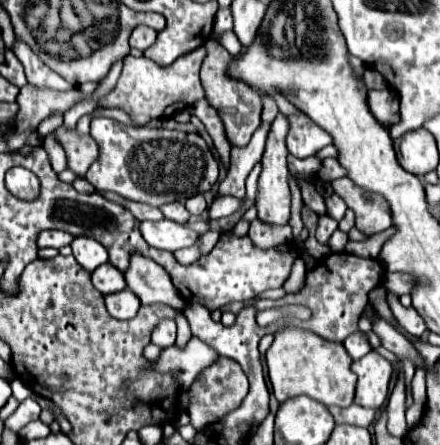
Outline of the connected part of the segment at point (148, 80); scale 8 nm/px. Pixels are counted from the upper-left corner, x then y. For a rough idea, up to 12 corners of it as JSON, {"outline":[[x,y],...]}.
{"outline":[[206,49],[160,67],[124,59],[116,87],[98,101],[136,127],[168,119],[204,97]]}

